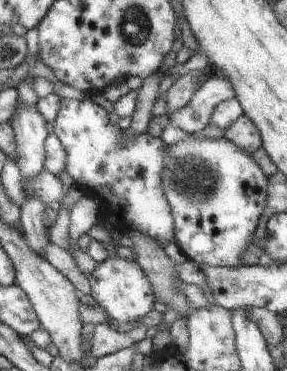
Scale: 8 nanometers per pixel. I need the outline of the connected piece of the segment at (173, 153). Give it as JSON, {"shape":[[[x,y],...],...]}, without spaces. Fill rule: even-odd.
{"shape":[[[201,133],[188,134],[186,139],[168,145],[163,157],[161,188],[173,215],[175,241],[186,259],[192,259],[198,266],[242,266],[242,252],[252,241],[254,230],[267,206],[268,184],[268,176],[256,164],[251,153],[224,137],[209,138]]]}

